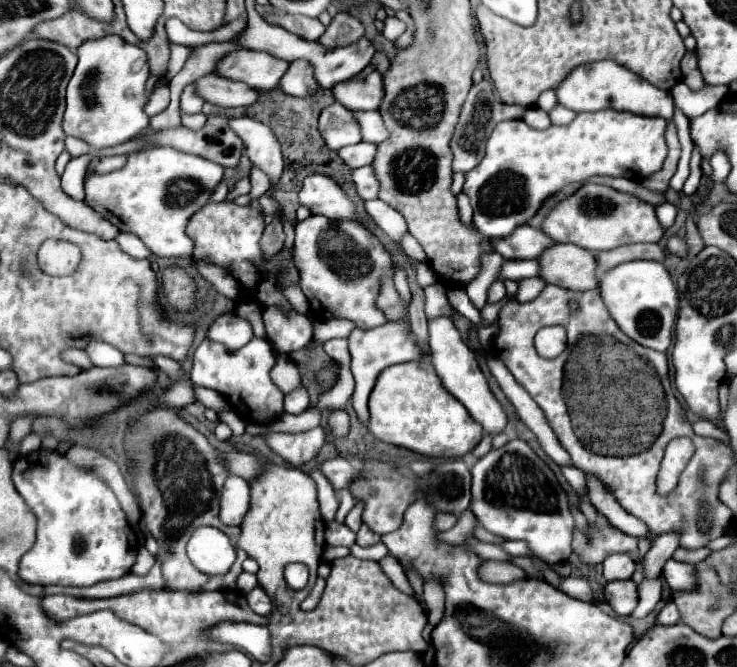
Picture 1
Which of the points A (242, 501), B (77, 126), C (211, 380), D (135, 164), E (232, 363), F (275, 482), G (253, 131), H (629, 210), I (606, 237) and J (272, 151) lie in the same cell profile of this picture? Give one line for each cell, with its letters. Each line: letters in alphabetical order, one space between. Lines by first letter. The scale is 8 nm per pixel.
A
B
C E
D
F
G J
H I

